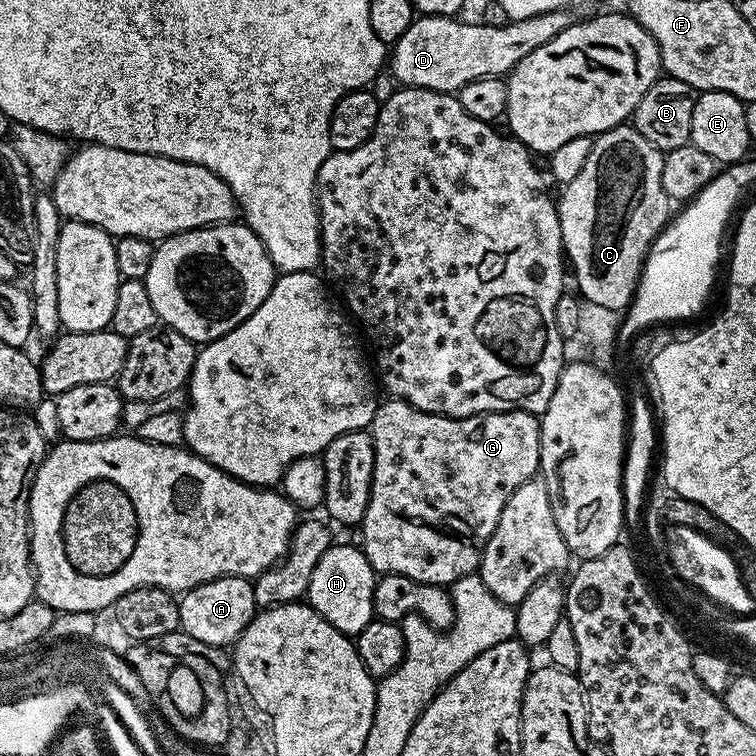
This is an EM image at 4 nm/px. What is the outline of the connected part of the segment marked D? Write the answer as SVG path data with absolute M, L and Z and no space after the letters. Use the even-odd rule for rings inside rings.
M561 10L538 14L530 18L513 20L502 26L466 26L459 20L451 16L425 16L413 19L412 25L398 38L390 52L390 68L401 81L401 85L410 88L425 88L435 92L459 93L462 86L474 82L478 78L487 76L503 77L512 71L512 67L526 54L534 54L538 46L546 46L550 38L558 38L562 30L566 30L574 22L571 11Z

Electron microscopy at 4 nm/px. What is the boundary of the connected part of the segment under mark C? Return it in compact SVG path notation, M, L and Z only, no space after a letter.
M625 122L593 139L586 166L574 182L563 185L564 193L558 196L560 229L566 260L571 271L576 271L583 299L610 306L610 310L624 310L631 305L644 261L670 220L670 201L662 186L663 165L660 149Z

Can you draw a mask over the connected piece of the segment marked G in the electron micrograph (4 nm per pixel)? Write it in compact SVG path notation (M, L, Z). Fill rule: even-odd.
M388 398L377 407L370 425L374 442L374 474L370 502L366 506L366 514L362 531L364 541L362 547L370 566L378 574L396 573L406 578L416 579L419 583L451 586L455 580L463 576L473 575L479 569L480 559L484 553L490 534L494 534L494 526L498 526L498 518L502 518L502 510L506 502L510 502L510 494L522 486L522 482L533 479L540 470L540 421L530 412L484 412L481 416L442 416L438 412L423 412L410 406L404 400Z

